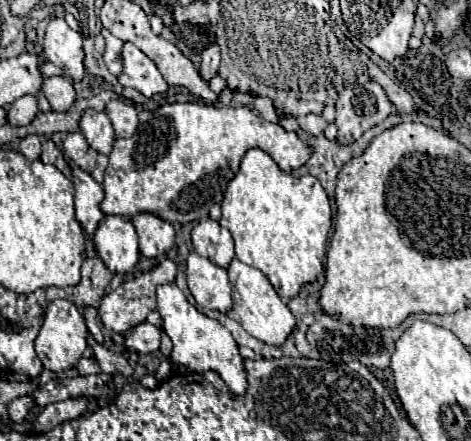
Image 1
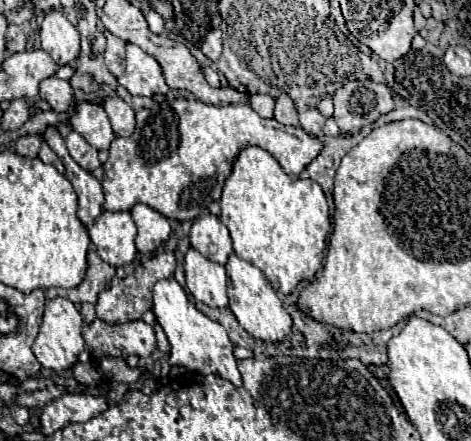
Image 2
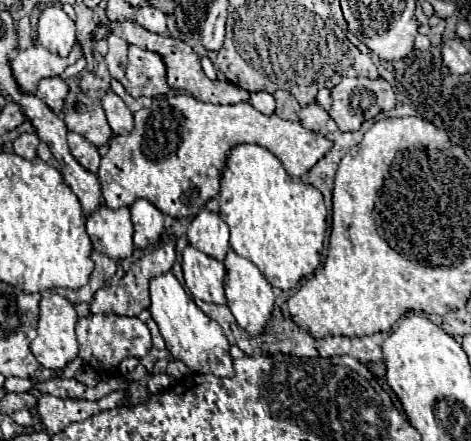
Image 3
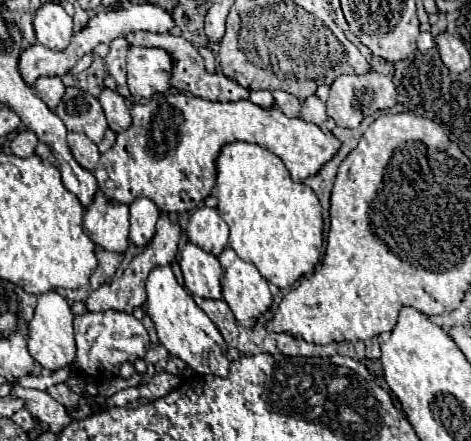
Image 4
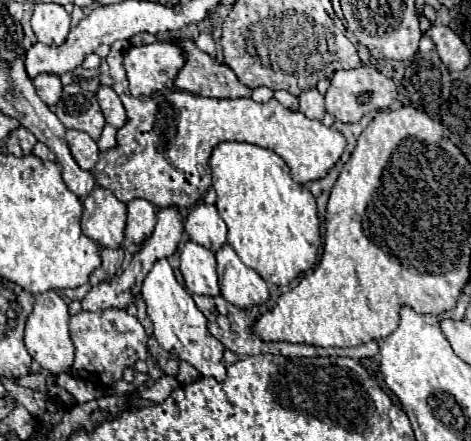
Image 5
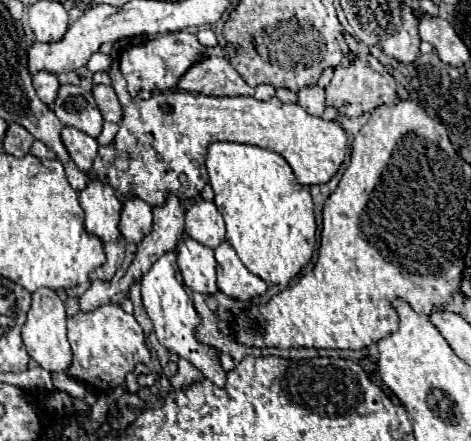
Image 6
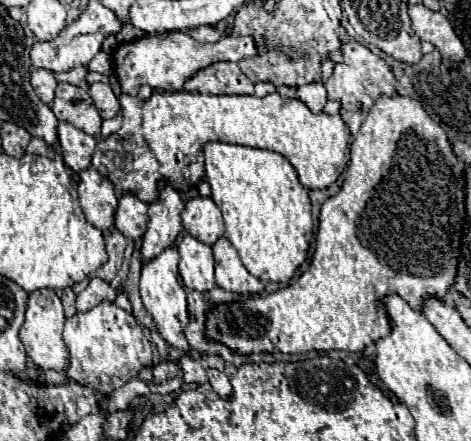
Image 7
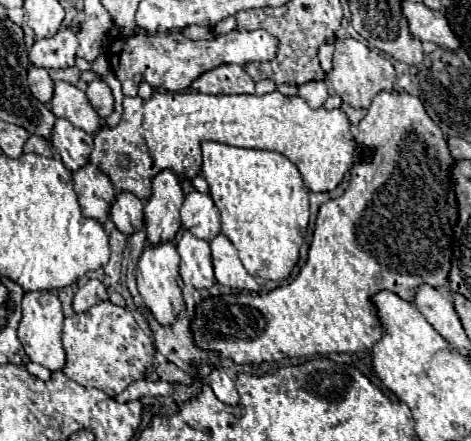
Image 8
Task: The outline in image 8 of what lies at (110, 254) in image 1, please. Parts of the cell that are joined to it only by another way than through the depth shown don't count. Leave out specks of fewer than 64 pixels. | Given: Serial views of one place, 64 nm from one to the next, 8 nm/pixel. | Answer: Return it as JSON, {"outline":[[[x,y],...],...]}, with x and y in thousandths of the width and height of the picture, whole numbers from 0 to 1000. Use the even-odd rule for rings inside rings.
{"outline":[[[187,367],[170,385],[153,390],[153,408],[174,485],[221,503],[229,494],[234,458],[242,454],[242,426],[234,422],[229,399],[204,372]]]}

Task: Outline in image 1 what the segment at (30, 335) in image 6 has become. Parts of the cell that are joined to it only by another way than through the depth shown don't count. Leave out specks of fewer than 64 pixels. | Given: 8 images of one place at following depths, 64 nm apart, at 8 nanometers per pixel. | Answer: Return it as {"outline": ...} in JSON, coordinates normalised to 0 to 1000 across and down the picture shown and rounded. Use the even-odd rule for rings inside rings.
{"outline":[[[127,676],[110,680],[98,694],[93,735],[76,766],[76,803],[89,816],[93,834],[102,834],[110,844],[132,844],[132,839],[157,834],[161,821],[174,812],[174,798],[187,785],[183,762],[187,762],[187,744],[178,735],[178,721],[166,707],[166,698],[144,680],[127,680]]]}

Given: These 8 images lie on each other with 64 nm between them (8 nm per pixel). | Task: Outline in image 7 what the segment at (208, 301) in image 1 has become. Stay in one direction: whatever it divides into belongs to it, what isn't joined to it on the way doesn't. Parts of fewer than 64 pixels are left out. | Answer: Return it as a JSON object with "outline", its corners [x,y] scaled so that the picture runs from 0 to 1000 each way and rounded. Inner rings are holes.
{"outline":[[[391,531],[374,562],[382,571],[382,626],[391,649],[420,662],[450,658],[459,649],[450,562],[403,531]]]}

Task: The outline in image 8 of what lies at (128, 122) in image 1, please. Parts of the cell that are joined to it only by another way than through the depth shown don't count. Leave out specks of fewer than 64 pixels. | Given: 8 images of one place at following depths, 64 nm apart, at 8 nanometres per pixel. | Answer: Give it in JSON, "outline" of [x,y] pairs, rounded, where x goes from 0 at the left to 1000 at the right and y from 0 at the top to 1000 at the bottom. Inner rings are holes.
{"outline":[[[195,181],[183,195],[183,218],[187,218],[195,245],[208,254],[208,263],[229,268],[238,259],[238,249],[242,249],[242,222],[238,222],[238,209],[234,209],[234,200],[229,200],[225,186]]]}

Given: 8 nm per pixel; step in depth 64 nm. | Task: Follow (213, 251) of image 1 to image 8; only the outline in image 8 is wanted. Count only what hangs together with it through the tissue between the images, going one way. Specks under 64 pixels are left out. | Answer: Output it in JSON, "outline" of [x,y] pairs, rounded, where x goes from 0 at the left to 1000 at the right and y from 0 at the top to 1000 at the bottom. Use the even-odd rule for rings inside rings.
{"outline":[[[416,431],[395,440],[382,490],[386,512],[403,522],[416,540],[450,544],[467,526],[467,481],[454,467],[446,440],[429,440]]]}

